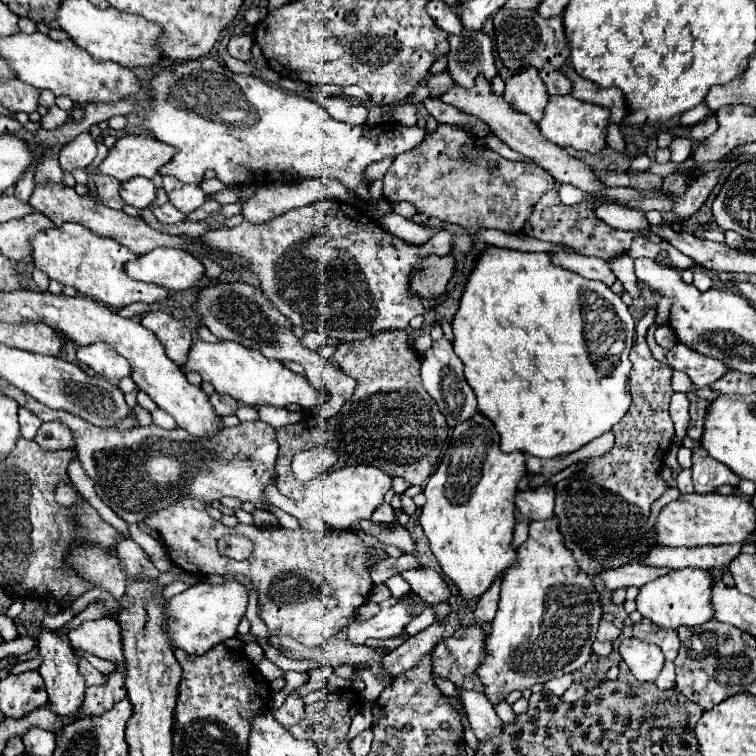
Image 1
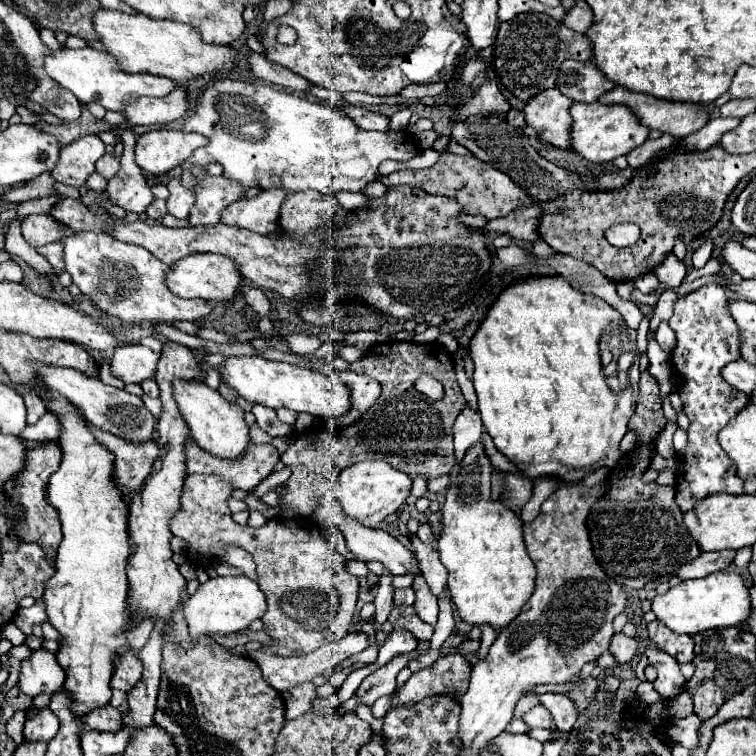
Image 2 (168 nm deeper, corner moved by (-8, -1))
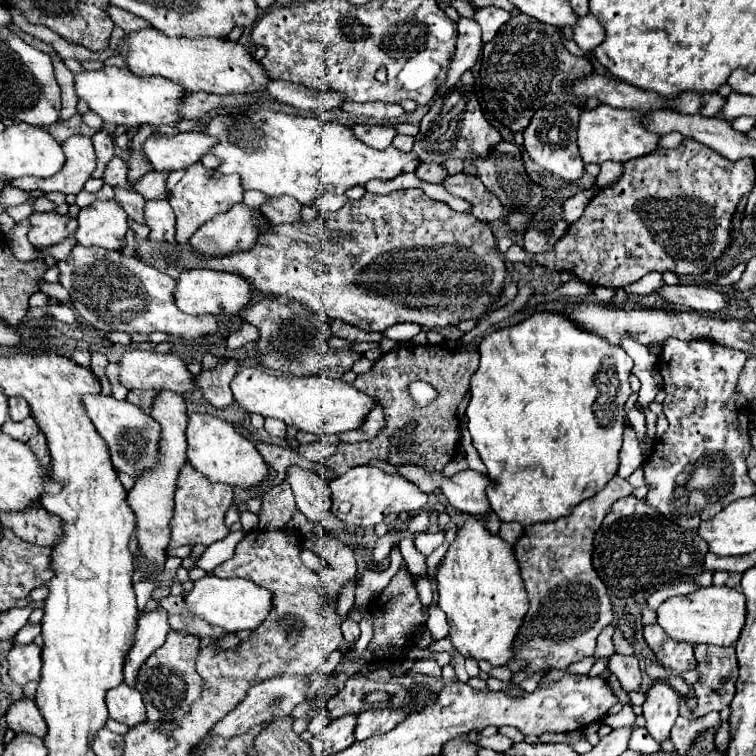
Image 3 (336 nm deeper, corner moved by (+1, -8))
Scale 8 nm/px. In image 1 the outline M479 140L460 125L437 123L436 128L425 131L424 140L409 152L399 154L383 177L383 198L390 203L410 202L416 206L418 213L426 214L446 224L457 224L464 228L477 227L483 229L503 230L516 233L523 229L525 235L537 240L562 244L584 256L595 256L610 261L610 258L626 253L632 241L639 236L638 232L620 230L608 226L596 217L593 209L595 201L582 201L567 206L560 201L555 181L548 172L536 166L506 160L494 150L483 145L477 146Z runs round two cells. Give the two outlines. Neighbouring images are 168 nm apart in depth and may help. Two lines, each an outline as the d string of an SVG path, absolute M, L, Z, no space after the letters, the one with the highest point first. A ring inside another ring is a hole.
M437 123L436 128L425 131L424 140L409 152L399 154L383 177L383 198L390 203L410 202L416 206L418 213L426 214L446 224L457 224L464 228L477 227L483 229L503 230L516 233L524 229L528 217L536 204L540 203L543 194L555 188L555 181L548 172L536 166L506 160L494 150L483 145L477 146L479 140L460 125Z
M552 188L549 192L542 195L540 203L528 217L527 224L524 226L524 233L531 238L562 244L564 247L575 250L584 256L595 256L610 261L610 258L626 253L632 241L639 236L638 232L620 230L608 226L593 213L595 201L582 201L579 204L567 206L560 201L557 189Z

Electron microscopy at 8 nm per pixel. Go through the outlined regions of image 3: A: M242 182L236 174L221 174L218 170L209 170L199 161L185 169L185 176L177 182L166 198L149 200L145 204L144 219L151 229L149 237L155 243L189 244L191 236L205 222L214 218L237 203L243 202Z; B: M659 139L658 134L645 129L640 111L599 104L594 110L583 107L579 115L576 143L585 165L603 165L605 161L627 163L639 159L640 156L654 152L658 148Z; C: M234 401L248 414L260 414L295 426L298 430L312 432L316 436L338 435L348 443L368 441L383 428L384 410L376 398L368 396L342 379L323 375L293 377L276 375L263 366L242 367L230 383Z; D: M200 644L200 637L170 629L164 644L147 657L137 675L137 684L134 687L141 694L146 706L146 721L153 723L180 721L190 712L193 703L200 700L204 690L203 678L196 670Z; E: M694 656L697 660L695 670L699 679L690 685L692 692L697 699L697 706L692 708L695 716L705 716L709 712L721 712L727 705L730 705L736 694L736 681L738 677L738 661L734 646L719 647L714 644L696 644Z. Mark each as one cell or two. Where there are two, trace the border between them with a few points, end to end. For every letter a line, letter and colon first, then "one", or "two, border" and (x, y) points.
A: two, border (166, 198), (175, 216), (174, 240), (176, 242)
B: one
C: two, border (377, 402), (357, 428), (340, 431), (337, 434)
D: one
E: one

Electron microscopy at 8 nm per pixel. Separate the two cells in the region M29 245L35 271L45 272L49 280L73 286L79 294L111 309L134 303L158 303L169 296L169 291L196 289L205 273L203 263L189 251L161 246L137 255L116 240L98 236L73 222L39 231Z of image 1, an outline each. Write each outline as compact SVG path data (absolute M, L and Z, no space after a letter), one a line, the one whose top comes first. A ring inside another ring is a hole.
M66 222L41 230L32 236L29 245L35 271L45 272L49 280L73 286L79 294L111 309L122 309L134 303L158 303L169 296L167 288L135 280L126 274L124 263L136 258L137 254L116 240L98 236L80 224Z
M161 246L124 263L128 276L167 288L168 291L196 289L205 268L189 251Z

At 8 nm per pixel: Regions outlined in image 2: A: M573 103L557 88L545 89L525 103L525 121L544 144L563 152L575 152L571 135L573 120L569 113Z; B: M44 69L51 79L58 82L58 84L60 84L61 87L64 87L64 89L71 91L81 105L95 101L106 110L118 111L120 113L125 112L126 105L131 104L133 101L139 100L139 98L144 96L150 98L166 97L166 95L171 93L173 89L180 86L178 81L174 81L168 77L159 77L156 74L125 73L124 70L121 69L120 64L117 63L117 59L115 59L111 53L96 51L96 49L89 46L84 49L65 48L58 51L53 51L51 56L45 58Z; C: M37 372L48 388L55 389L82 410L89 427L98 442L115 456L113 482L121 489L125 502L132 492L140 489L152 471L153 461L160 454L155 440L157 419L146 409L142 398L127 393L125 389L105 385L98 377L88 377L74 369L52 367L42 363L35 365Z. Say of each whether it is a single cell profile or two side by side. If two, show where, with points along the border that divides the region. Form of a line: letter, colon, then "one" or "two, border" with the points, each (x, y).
A: one
B: one
C: two, border (89, 424), (94, 424), (105, 432), (133, 443), (144, 442), (154, 438)

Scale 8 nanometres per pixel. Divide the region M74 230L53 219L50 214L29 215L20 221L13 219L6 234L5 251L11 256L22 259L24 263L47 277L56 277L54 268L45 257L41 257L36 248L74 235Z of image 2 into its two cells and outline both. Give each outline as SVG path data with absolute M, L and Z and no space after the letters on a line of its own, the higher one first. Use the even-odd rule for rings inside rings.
M50 214L29 215L21 221L21 232L27 243L35 248L61 242L75 233L70 227L54 220Z
M20 218L13 219L5 239L6 244L3 249L8 254L22 259L24 263L36 270L37 273L41 273L41 275L56 277L57 274L55 274L54 268L50 266L48 260L45 257L41 257L37 253L36 248L29 245L22 237Z

